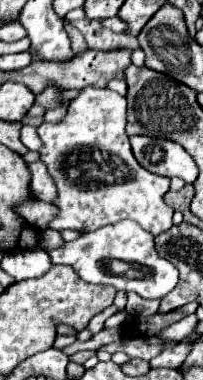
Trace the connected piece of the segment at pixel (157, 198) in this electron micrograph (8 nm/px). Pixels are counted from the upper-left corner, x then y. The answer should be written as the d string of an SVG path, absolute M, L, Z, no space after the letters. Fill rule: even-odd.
M83 88L75 96L67 114L59 124L43 122L37 128L43 148L39 150L41 162L51 172L57 186L53 200L59 210L49 228L93 232L105 224L119 220L135 220L153 236L173 226L173 208L165 204L163 196L169 190L169 178L147 172L133 156L129 136L125 134L127 124L127 100L125 96L107 88Z

